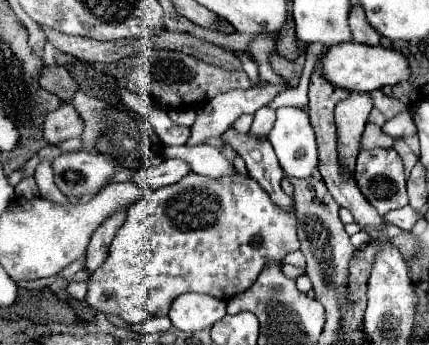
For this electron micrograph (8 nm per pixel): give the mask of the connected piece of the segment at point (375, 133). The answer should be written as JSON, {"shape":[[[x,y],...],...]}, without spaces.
{"shape":[[[367,124],[365,126],[365,134],[361,138],[361,148],[393,148],[395,146],[393,136],[387,136],[377,124]]]}

